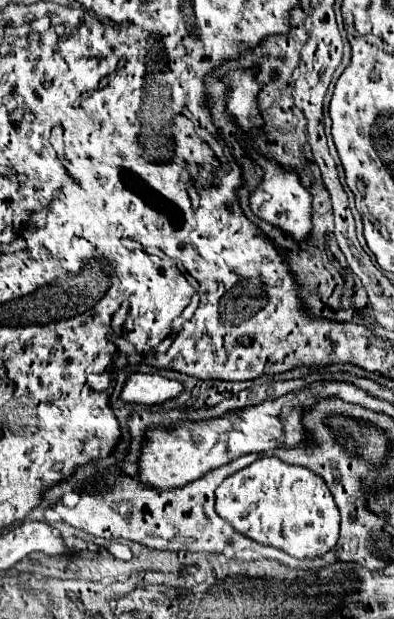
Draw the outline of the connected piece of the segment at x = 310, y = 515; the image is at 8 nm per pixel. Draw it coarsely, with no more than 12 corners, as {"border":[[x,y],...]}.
{"border":[[277,457],[217,487],[241,535],[323,557],[341,515],[327,483]]}

